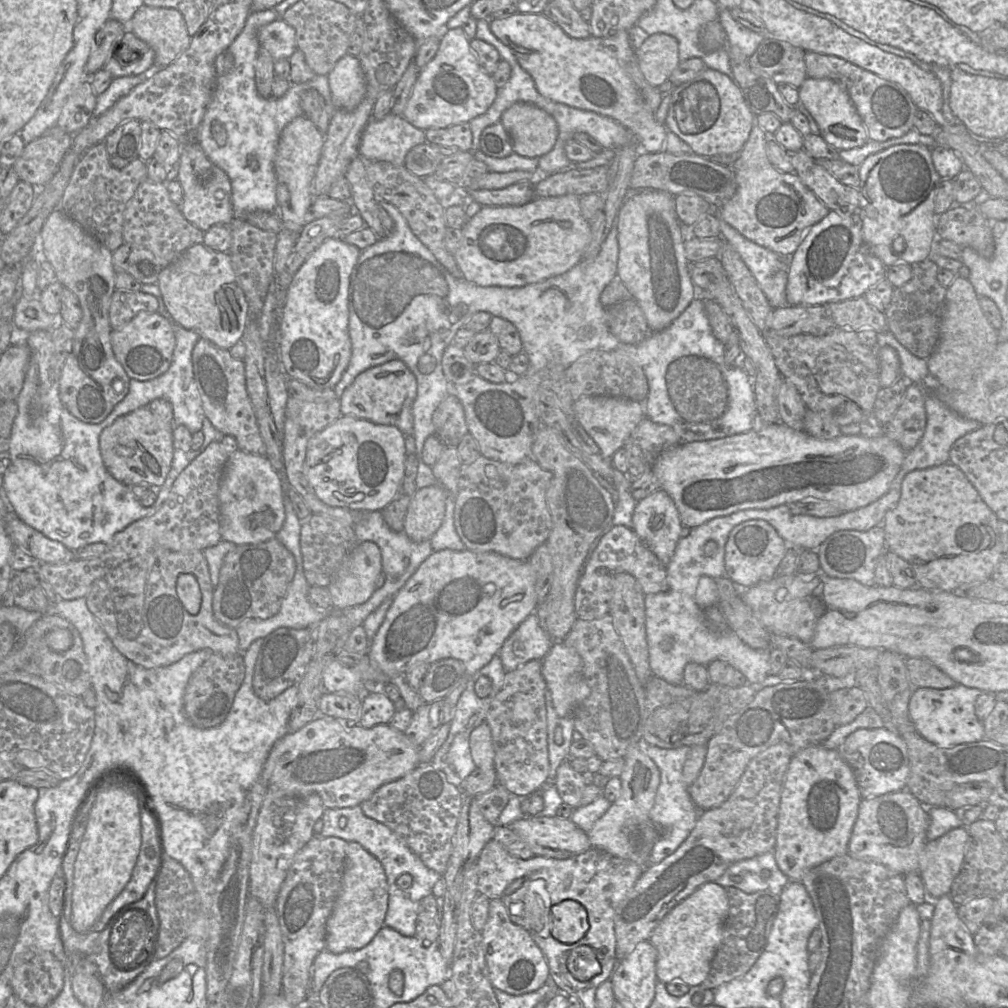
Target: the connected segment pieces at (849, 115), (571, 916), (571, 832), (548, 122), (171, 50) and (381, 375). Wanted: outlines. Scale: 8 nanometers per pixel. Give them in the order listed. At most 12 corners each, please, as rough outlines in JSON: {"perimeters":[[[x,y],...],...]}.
{"perimeters":[[[807,77],[800,106],[841,151],[869,140],[841,82]],[[574,900],[553,905],[551,935],[575,943],[587,933],[587,910]],[[525,816],[508,826],[536,856],[592,848],[570,819]],[[517,102],[499,121],[513,153],[539,158],[558,139],[546,111]],[[143,5],[124,26],[152,48],[156,67],[190,45],[175,9]],[[399,360],[359,374],[343,415],[412,436],[417,380]]]}

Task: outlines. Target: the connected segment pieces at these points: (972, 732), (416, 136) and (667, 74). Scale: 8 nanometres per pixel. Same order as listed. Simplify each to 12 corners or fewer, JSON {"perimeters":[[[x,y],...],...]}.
{"perimeters":[[[916,688],[908,716],[940,748],[985,738],[976,688]],[[403,115],[372,118],[361,136],[365,161],[402,166],[427,141]],[[649,35],[635,62],[663,89],[680,63],[678,40]]]}

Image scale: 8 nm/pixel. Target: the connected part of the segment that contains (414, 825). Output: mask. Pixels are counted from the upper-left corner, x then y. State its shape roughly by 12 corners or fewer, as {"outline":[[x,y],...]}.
{"outline":[[431,764],[360,806],[442,875],[464,804]]}

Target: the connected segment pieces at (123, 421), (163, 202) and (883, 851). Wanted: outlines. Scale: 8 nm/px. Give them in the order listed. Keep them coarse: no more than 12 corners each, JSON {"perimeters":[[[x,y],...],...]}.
{"perimeters":[[[147,406],[99,437],[108,472],[128,486],[162,486],[174,421]],[[146,179],[124,211],[125,243],[163,269],[204,231],[163,183]],[[906,790],[862,799],[847,854],[917,873],[928,808]]]}

